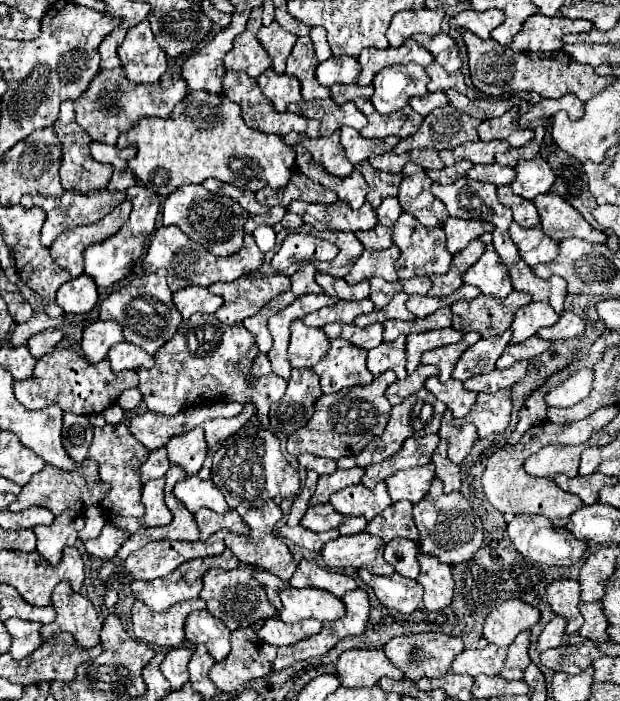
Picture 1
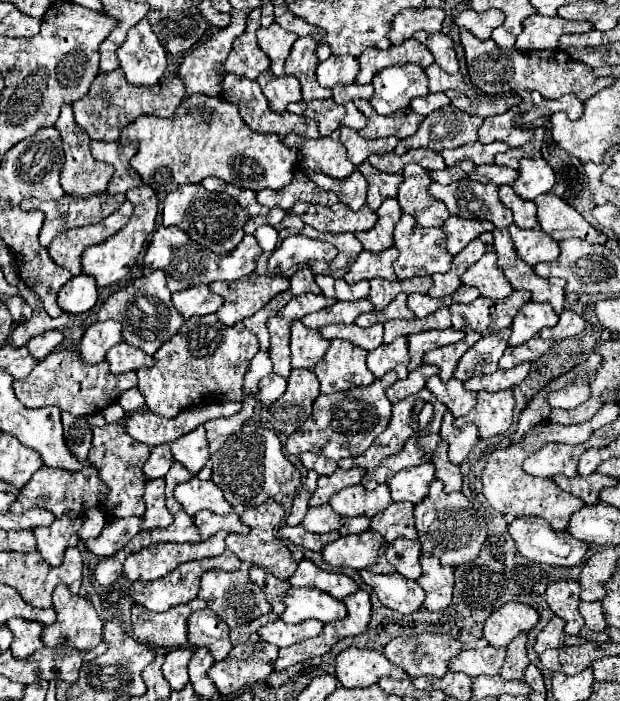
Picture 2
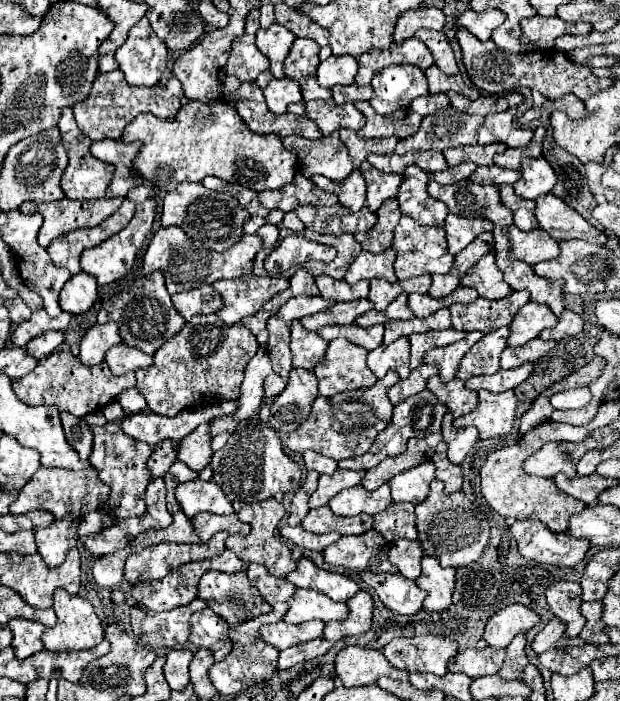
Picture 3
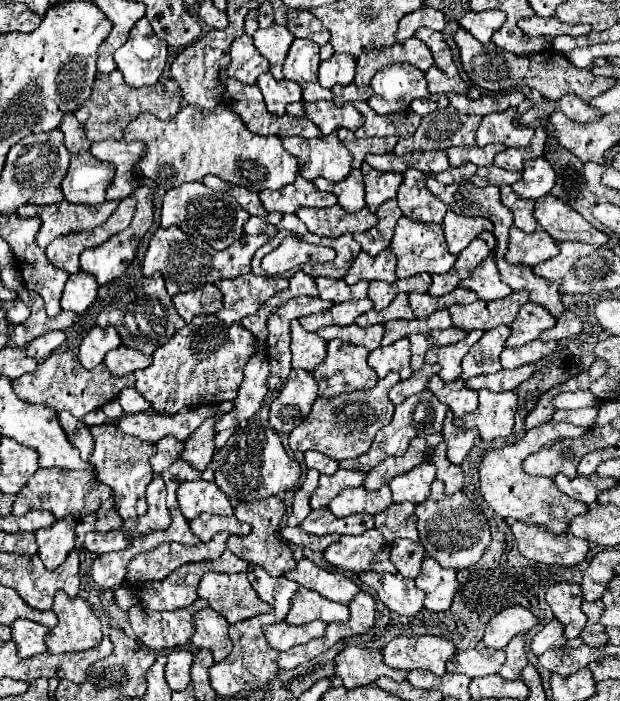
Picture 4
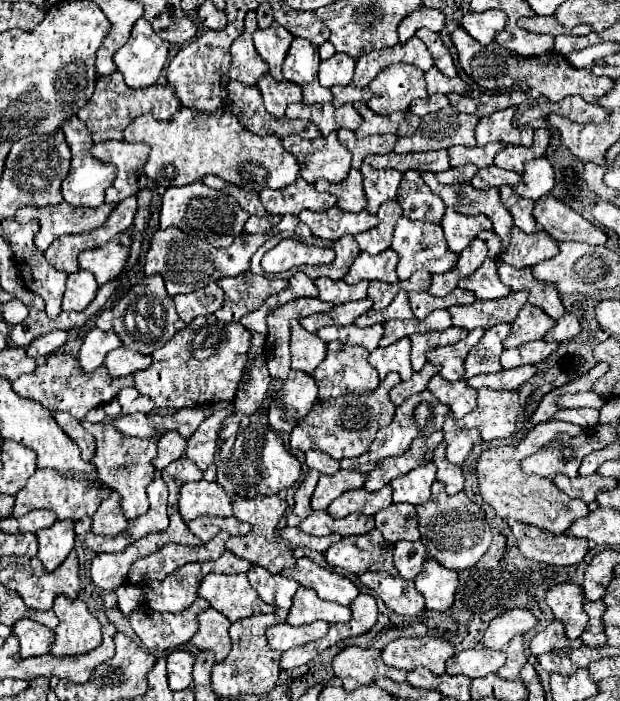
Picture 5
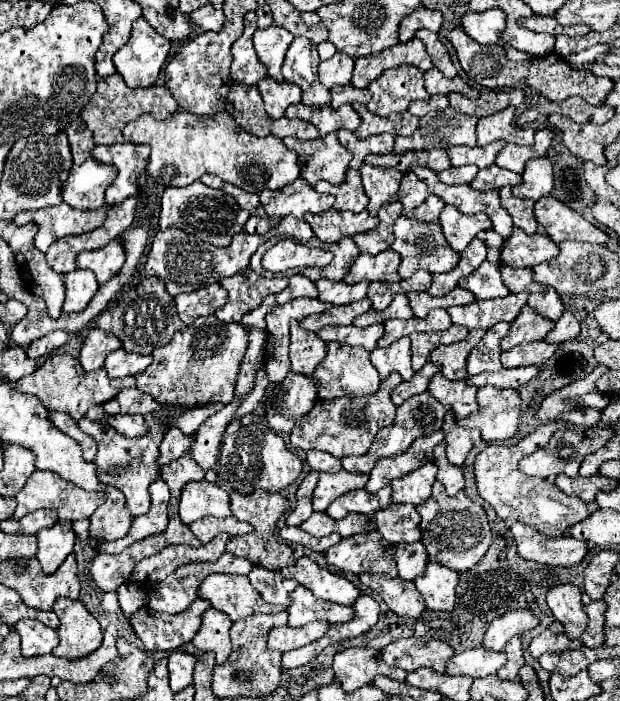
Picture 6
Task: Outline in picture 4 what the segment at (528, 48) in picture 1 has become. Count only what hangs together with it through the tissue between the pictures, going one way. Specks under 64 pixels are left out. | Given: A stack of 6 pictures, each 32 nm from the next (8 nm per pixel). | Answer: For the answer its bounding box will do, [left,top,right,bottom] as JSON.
[518,16,592,40]

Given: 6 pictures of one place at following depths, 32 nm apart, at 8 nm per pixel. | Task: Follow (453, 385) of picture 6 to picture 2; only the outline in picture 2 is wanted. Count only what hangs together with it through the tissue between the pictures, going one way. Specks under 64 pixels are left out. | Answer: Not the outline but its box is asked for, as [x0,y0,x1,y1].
[426,376,476,418]

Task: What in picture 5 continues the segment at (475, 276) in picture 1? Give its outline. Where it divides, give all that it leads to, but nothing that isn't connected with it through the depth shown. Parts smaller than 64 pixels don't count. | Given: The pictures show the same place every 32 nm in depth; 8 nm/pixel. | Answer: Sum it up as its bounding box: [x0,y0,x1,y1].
[458,258,512,300]

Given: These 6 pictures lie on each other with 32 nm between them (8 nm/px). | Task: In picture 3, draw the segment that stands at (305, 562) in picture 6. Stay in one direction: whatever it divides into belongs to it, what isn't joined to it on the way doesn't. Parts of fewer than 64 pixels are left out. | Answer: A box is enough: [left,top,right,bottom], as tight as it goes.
[286,558,360,602]

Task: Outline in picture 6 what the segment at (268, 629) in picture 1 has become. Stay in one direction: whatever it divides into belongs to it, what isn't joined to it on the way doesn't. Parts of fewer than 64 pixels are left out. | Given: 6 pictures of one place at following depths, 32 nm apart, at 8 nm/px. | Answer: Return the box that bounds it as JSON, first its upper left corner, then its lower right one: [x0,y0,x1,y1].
[268,622,330,652]

